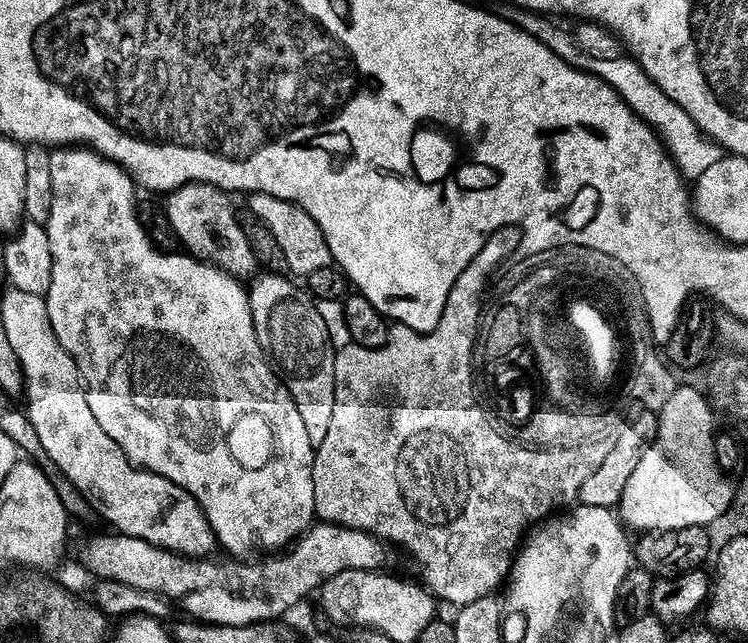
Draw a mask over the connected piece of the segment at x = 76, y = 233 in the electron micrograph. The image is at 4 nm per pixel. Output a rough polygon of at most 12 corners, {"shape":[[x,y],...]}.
{"shape":[[50,155],[50,326],[225,553],[316,516],[248,288]]}

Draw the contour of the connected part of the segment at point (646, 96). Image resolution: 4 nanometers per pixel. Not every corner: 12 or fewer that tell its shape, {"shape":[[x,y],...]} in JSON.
{"shape":[[635,59],[570,62],[617,92],[694,182],[722,149]]}

